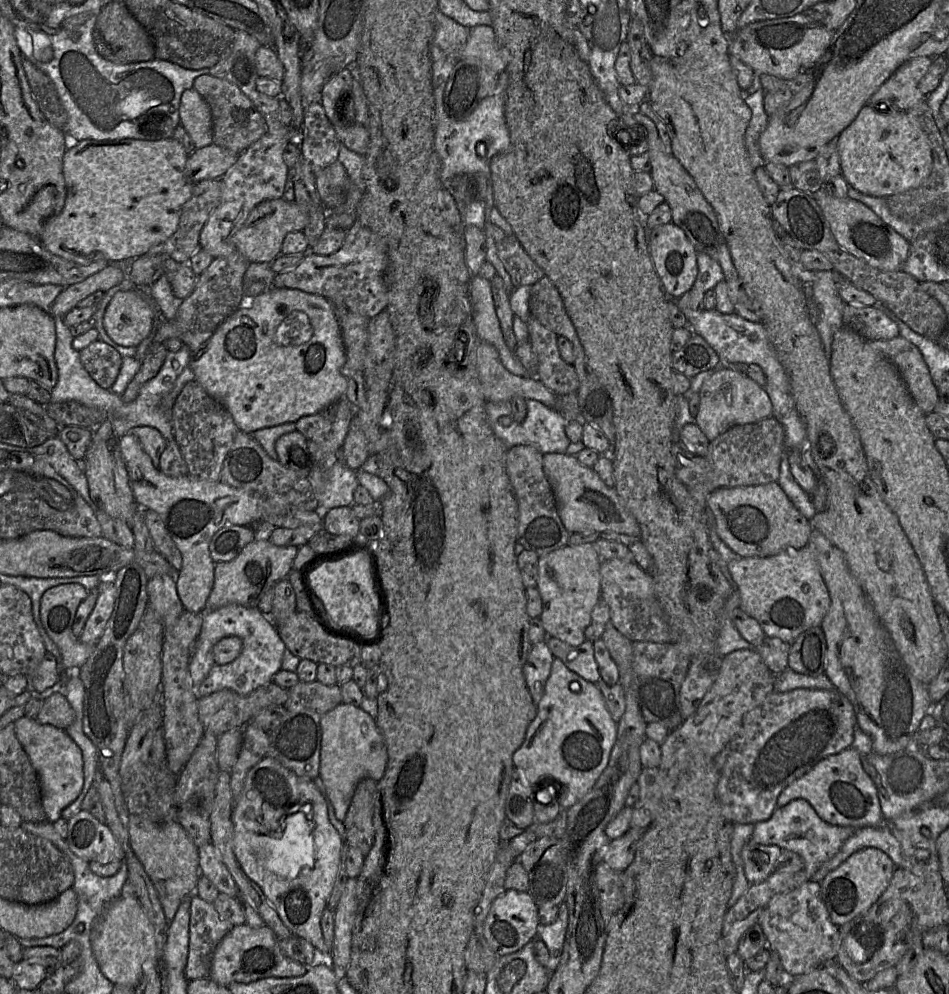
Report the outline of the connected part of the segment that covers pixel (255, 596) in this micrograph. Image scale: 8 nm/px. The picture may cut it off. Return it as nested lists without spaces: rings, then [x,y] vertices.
[[[260,534],[247,544],[233,560],[216,563],[214,584],[207,600],[206,610],[230,604],[257,607],[262,596],[277,582],[288,576],[298,548],[296,546],[277,546],[269,541],[266,534]]]

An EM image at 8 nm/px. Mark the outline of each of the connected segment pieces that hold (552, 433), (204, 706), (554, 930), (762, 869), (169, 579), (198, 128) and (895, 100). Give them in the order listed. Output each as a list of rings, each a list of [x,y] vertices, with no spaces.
[[[526,399],[527,413],[522,422],[517,422],[512,417],[509,401],[487,402],[485,411],[488,423],[495,434],[508,448],[514,445],[530,445],[542,454],[566,453],[570,440],[565,434],[565,426],[568,419],[558,410],[549,408],[542,402]]]
[[[269,682],[246,696],[239,695],[229,689],[224,689],[198,698],[198,714],[205,732],[210,732],[219,737],[231,729],[243,729],[260,710],[269,706],[282,706],[288,697],[289,689],[285,689],[274,682]]]
[[[563,902],[562,907],[559,907],[558,916],[555,922],[549,925],[540,925],[538,929],[538,938],[543,941],[549,952],[549,962],[547,969],[553,974],[557,964],[560,963],[566,931],[568,927],[568,907]]]
[[[748,841],[741,851],[744,874],[750,884],[766,880],[775,870],[775,863],[781,853],[776,845],[762,845]]]
[[[162,574],[149,579],[148,596],[149,606],[160,617],[164,628],[173,626],[185,610],[173,575]]]
[[[193,88],[185,90],[180,99],[180,124],[183,126],[195,148],[213,143],[212,115],[207,102]]]
[[[920,56],[903,63],[870,97],[868,103],[887,101],[907,111],[926,100],[918,84],[931,66],[932,58]]]

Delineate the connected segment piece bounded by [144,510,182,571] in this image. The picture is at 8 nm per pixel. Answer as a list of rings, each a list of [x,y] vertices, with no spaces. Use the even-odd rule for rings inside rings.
[[[144,510],[144,518],[155,550],[163,555],[176,571],[180,571],[182,567],[181,552],[167,532],[158,513],[154,510]]]

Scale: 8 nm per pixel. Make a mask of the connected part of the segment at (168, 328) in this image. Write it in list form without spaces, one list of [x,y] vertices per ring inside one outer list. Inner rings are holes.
[[[237,250],[229,256],[214,258],[209,267],[198,277],[193,293],[183,300],[175,318],[166,320],[160,313],[160,327],[151,343],[150,349],[142,360],[140,370],[121,396],[124,403],[134,401],[141,387],[160,371],[168,354],[166,343],[169,340],[178,339],[189,348],[191,354],[194,354],[208,342],[228,317],[239,308],[242,308],[243,277],[249,264]]]

